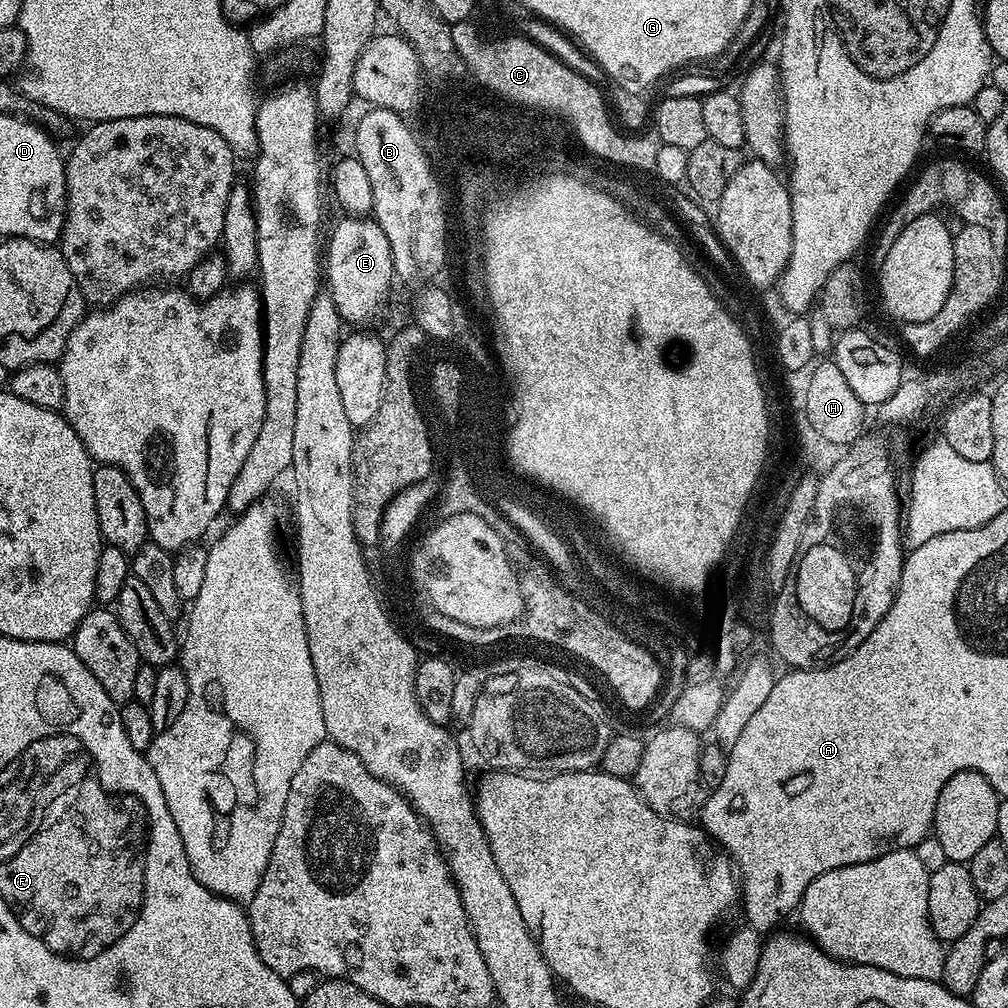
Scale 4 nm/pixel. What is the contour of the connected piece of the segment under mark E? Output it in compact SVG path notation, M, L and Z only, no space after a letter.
M345 215L332 228L332 237L326 240L326 259L322 264L322 272L326 277L326 291L334 298L334 306L338 306L338 314L345 325L368 326L368 323L381 315L382 309L389 303L388 291L392 288L394 273L392 271L392 251L386 233L374 218L368 216Z

